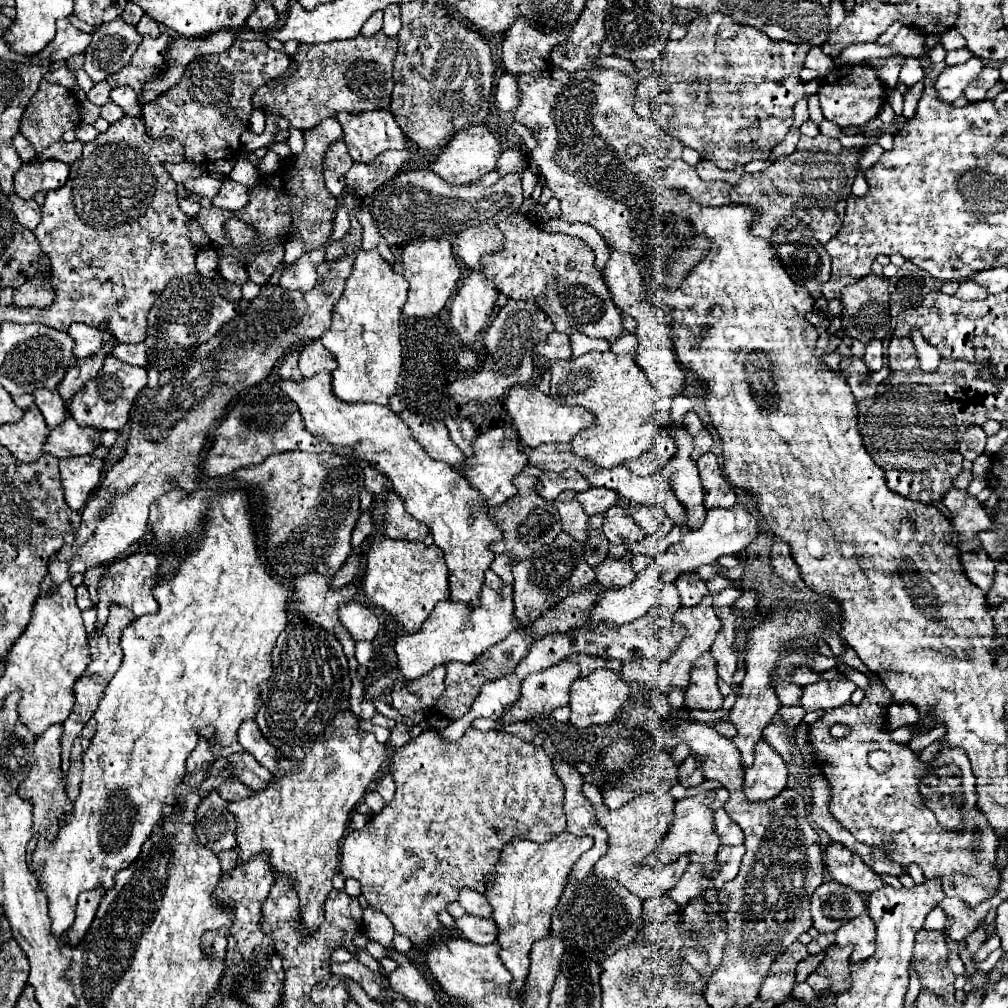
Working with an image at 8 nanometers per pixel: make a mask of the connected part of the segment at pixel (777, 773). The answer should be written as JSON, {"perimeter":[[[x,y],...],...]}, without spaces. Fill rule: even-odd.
{"perimeter":[[[760,740],[754,750],[754,764],[744,774],[744,792],[748,800],[768,800],[778,796],[788,782],[788,768],[780,754]]]}

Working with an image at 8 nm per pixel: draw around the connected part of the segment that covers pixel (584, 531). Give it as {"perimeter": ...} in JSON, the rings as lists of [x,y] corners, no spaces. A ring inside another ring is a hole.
{"perimeter":[[[572,490],[562,492],[562,494],[556,498],[554,504],[556,504],[558,512],[560,512],[564,532],[572,534],[574,540],[586,542],[586,538],[588,538],[588,520],[590,520],[590,516],[582,510],[582,504],[576,500],[576,492],[572,492]]]}

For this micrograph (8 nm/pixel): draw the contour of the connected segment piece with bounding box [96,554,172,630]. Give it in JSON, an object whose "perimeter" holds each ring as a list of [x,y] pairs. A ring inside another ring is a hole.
{"perimeter":[[[132,554],[122,560],[114,560],[98,584],[96,630],[104,628],[104,622],[108,620],[108,610],[112,604],[118,604],[118,606],[132,610],[134,618],[156,612],[158,602],[152,596],[152,582],[156,582],[160,576],[164,576],[164,572],[168,572],[168,568],[172,568],[172,556],[164,556],[164,554]]]}

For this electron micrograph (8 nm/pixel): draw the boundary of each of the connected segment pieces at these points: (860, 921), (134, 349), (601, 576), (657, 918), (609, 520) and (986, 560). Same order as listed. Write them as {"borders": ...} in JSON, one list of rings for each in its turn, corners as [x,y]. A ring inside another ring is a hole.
{"borders":[[[[862,914],[858,918],[848,920],[836,932],[836,944],[838,946],[848,946],[848,944],[854,946],[854,952],[850,956],[852,962],[868,960],[872,956],[874,938],[876,938],[876,930],[874,930],[872,918],[868,914]]],[[[118,344],[112,350],[112,356],[116,356],[118,360],[132,364],[132,366],[148,366],[148,358],[146,358],[146,344]]],[[[606,558],[598,568],[596,568],[596,580],[604,586],[628,586],[636,578],[636,572],[630,568],[628,562],[622,560],[612,560]]],[[[666,896],[662,898],[650,898],[644,902],[642,906],[642,914],[644,914],[644,920],[648,924],[656,924],[656,922],[664,922],[664,918],[668,914],[674,914],[678,910],[676,904],[672,904],[670,900],[666,900]]],[[[612,506],[604,514],[604,534],[610,544],[632,546],[644,538],[644,528],[632,518],[632,514],[622,506]]],[[[984,550],[980,552],[962,552],[962,566],[966,576],[980,586],[982,590],[988,590],[988,586],[994,584],[994,572],[996,572],[996,560],[992,560]]]]}

